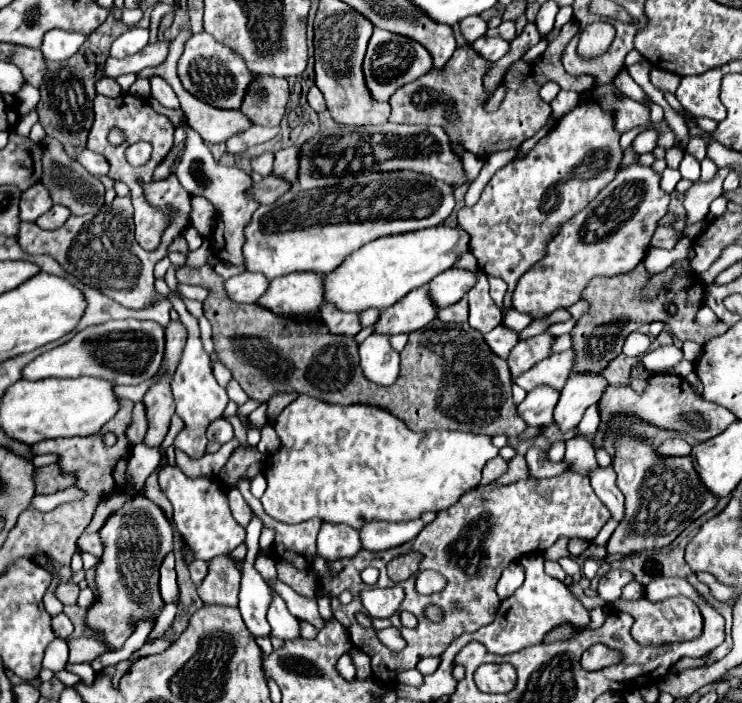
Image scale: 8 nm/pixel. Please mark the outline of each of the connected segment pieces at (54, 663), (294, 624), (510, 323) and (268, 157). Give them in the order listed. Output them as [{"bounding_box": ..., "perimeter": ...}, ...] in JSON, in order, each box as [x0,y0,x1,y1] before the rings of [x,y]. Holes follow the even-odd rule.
[{"bounding_box":[42,639,68,671],"perimeter":[[[54,639],[46,651],[44,651],[42,665],[44,668],[50,668],[52,671],[64,671],[68,662],[68,645],[62,639]],[[62,645],[62,647],[60,647]]]},{"bounding_box":[268,593,300,641],"perimeter":[[[276,593],[268,609],[268,623],[272,627],[272,635],[282,641],[300,637],[300,621],[286,609],[286,603]]]},{"bounding_box":[502,310,533,332],"perimeter":[[[504,310],[502,324],[506,327],[521,332],[533,321],[532,317],[516,310]]]},{"bounding_box":[250,153,274,177],"perimeter":[[[264,153],[264,155],[256,157],[256,159],[252,159],[250,167],[252,167],[252,171],[260,173],[262,177],[266,177],[266,175],[272,173],[272,161],[274,161],[274,155],[272,153]]]}]

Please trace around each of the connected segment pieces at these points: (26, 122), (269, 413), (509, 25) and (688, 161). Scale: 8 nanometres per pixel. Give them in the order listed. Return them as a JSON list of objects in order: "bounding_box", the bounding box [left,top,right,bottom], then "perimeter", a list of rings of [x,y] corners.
[{"bounding_box":[16,111,38,137],"perimeter":[[[30,111],[28,115],[22,115],[20,119],[18,119],[18,123],[16,123],[16,133],[18,135],[24,135],[24,137],[28,137],[28,133],[30,133],[30,129],[32,129],[32,125],[38,121],[38,115],[36,115],[36,111]]]},{"bounding_box":[266,393,296,425],"perimeter":[[[284,393],[284,395],[274,395],[270,401],[268,401],[268,409],[266,409],[266,419],[268,423],[272,425],[272,421],[278,417],[278,413],[290,403],[294,401],[296,395],[290,395],[290,393]]]},{"bounding_box":[496,21,516,41],"perimeter":[[[502,21],[502,25],[496,29],[496,35],[506,39],[506,41],[512,41],[516,37],[516,23],[514,21]]]},{"bounding_box":[678,155,700,181],"perimeter":[[[684,155],[678,171],[682,173],[682,179],[690,179],[690,181],[698,181],[700,179],[700,163],[690,155]]]}]

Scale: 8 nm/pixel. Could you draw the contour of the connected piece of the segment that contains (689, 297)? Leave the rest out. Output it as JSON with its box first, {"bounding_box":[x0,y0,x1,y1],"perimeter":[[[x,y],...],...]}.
{"bounding_box":[570,265,726,375],"perimeter":[[[638,265],[634,271],[630,271],[626,275],[594,277],[588,283],[582,297],[588,299],[590,311],[576,321],[576,327],[570,333],[572,351],[574,351],[572,373],[598,373],[600,375],[608,367],[608,363],[620,355],[624,339],[632,331],[648,325],[652,321],[662,321],[662,323],[670,325],[670,333],[674,337],[678,337],[680,341],[692,339],[698,343],[706,343],[708,339],[712,339],[712,335],[720,335],[726,331],[722,321],[718,321],[716,325],[706,327],[706,329],[702,329],[698,323],[694,323],[694,315],[704,299],[704,285],[696,275],[688,275],[684,279],[676,279],[674,283],[668,283],[658,293],[658,297],[652,301],[640,301],[638,291],[648,281],[648,277],[650,275],[644,271],[644,267]]]}

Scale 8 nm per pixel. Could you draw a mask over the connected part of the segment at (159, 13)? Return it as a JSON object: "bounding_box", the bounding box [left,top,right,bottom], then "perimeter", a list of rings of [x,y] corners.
{"bounding_box":[149,3,174,43],"perimeter":[[[159,3],[154,6],[153,11],[151,13],[151,23],[150,23],[150,39],[149,43],[156,43],[157,33],[159,30],[159,26],[161,23],[162,18],[168,14],[169,12],[173,11],[174,8],[171,5],[165,3]]]}

